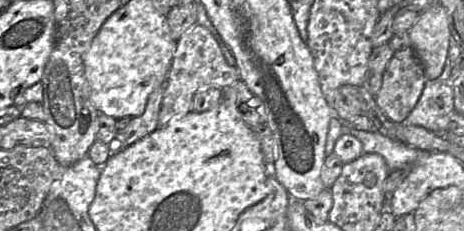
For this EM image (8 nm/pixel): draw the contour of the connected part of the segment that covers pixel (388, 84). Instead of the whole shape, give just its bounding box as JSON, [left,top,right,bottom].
[374,47,427,124]

